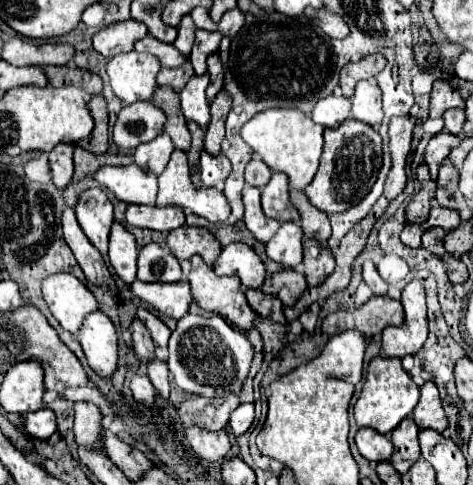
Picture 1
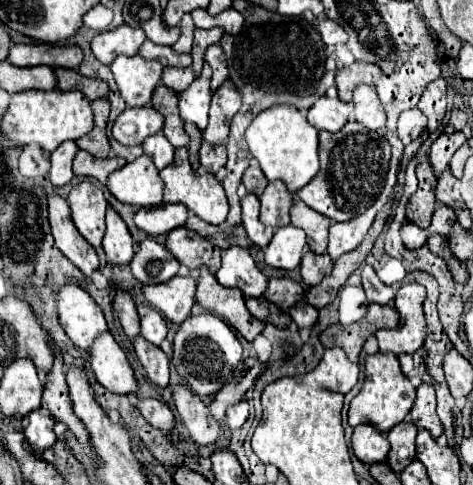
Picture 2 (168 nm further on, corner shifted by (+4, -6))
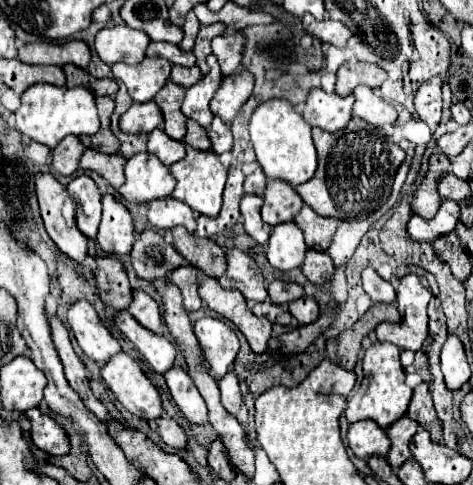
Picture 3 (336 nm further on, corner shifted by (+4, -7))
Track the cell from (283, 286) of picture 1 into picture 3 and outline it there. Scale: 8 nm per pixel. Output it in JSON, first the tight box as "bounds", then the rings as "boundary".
{"bounds":[269,280,303,304],"boundary":[[[273,280],[269,284],[269,298],[273,304],[289,304],[297,298],[303,296],[303,286],[297,282],[287,282],[287,280]]]}

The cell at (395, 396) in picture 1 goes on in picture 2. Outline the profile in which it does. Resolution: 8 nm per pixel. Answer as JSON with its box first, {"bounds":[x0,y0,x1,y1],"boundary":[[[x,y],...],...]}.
{"bounds":[349,351,415,433],"boundary":[[[377,351],[375,355],[365,357],[365,381],[361,391],[349,403],[349,425],[355,427],[359,423],[373,423],[381,433],[387,433],[397,423],[401,423],[415,403],[415,387],[403,375],[399,367],[399,359],[395,355],[385,355]]]}

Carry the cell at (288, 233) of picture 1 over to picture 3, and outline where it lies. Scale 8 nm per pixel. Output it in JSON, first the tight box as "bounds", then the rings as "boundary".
{"bounds":[267,222,305,272],"boundary":[[[295,222],[277,224],[271,232],[271,240],[267,244],[267,260],[273,268],[289,272],[299,268],[305,258],[305,240],[301,228]]]}

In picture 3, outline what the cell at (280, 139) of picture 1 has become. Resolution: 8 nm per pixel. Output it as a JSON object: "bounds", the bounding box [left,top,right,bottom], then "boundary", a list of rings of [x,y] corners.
{"bounds":[249,100,317,188],"boundary":[[[267,100],[251,116],[249,122],[251,142],[267,178],[279,178],[289,182],[293,188],[307,182],[317,168],[317,152],[311,140],[311,126],[287,100]]]}

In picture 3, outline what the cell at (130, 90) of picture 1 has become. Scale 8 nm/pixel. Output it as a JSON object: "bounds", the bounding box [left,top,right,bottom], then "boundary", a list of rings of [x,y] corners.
{"bounds":[111,58,171,102],"boundary":[[[145,58],[139,64],[117,62],[111,66],[113,76],[123,80],[129,90],[129,96],[135,102],[149,102],[169,80],[171,62],[165,58]]]}

